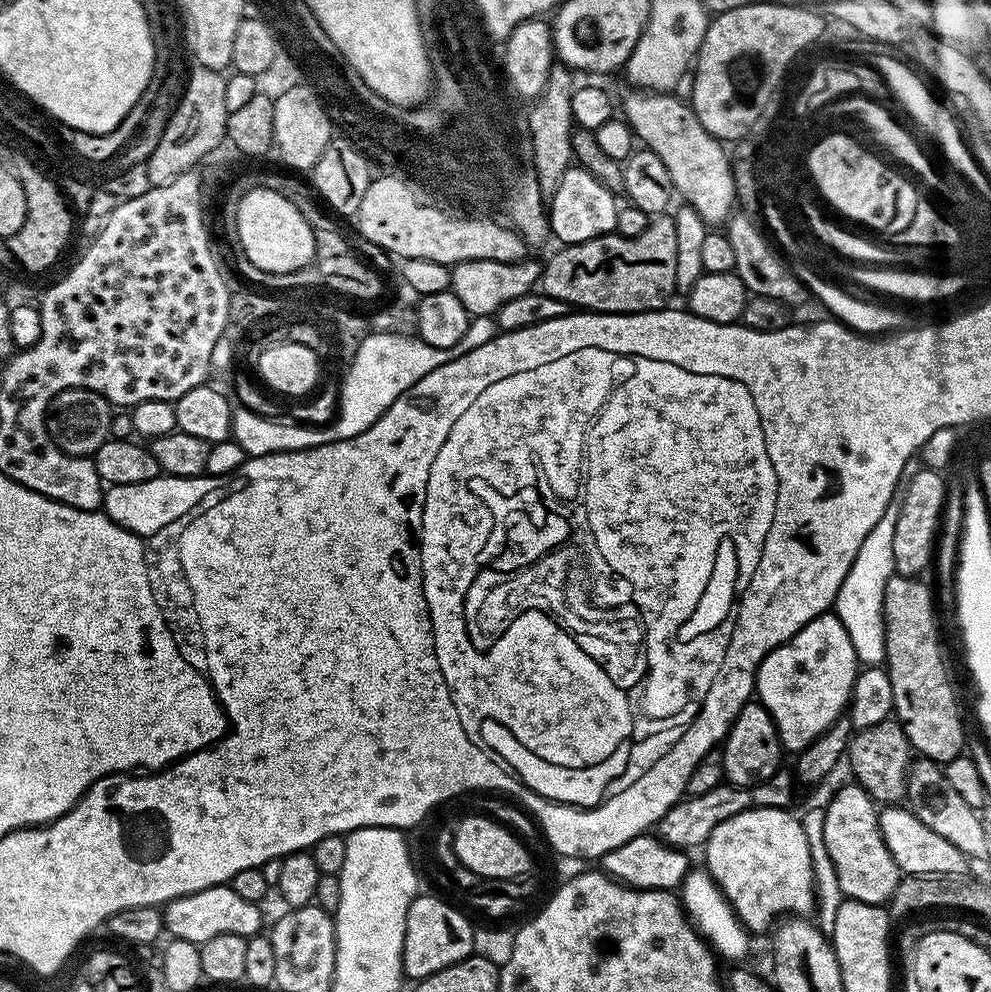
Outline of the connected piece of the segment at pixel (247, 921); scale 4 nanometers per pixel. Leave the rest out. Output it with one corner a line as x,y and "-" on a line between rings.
215,884
213,888
198,890
189,896
179,896
166,905
166,932
169,937
201,945
218,938
218,934
238,934
242,937
257,935
264,916
261,905
246,902
230,886

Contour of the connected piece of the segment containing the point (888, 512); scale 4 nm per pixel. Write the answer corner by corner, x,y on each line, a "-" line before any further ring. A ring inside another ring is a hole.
915,455
907,456
898,466
898,474
892,483
892,495
882,506
882,514
878,514
878,522
870,526
870,534
862,538
862,547
858,550
850,570
846,574
846,582
842,582
842,590
838,594
834,605
834,615
846,626
846,634
850,634
853,648
861,653
868,652
879,645
882,640
880,627
880,595
882,586
890,579
890,537
894,535
894,522
898,522
900,497
906,494
910,482
914,482
916,473
921,471
922,465

